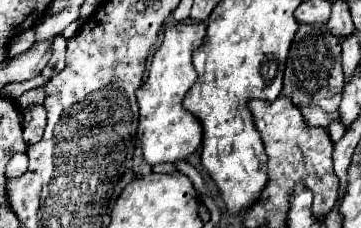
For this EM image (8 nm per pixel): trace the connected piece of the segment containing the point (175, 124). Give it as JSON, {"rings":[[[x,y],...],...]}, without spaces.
{"rings":[[[179,23],[175,27],[167,27],[165,39],[153,55],[149,75],[145,83],[137,89],[137,103],[139,103],[137,141],[141,143],[143,159],[149,165],[183,161],[191,153],[195,153],[201,145],[201,125],[191,113],[183,109],[181,101],[197,79],[191,55],[203,43],[203,37],[205,37],[203,23],[193,23],[193,25]]]}

